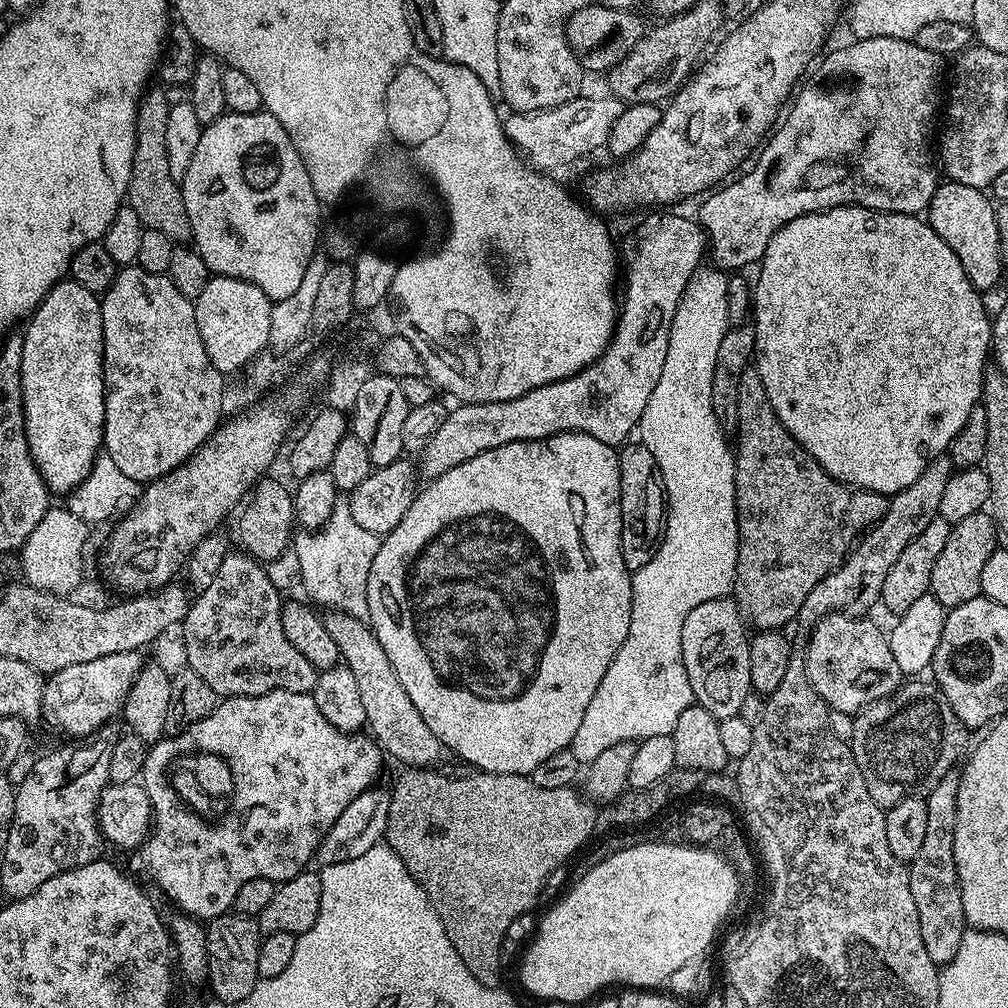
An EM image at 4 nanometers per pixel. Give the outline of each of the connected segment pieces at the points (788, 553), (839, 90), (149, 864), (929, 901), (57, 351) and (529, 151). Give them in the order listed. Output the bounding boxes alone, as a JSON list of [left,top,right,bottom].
[[734,366,889,630],[698,38,942,270],[132,690,386,922],[907,770,966,966],[20,278,104,494],[504,96,626,170]]

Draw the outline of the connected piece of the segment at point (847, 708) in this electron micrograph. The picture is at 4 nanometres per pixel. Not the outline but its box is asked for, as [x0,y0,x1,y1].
[803,612,902,712]

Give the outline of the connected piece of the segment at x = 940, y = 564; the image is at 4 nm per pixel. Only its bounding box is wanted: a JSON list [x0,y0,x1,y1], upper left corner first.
[930,511,998,610]

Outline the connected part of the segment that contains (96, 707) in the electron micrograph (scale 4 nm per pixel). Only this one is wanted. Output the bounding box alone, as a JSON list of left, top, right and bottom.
[40,652,142,738]

